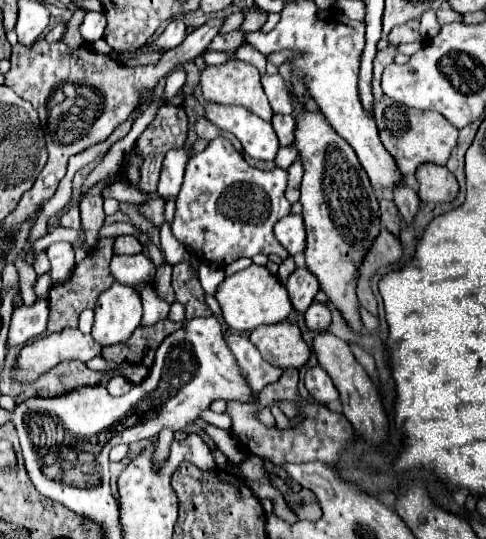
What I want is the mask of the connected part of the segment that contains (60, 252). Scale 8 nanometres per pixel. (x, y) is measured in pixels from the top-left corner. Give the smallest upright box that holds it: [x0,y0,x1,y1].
[46,242,76,284]

